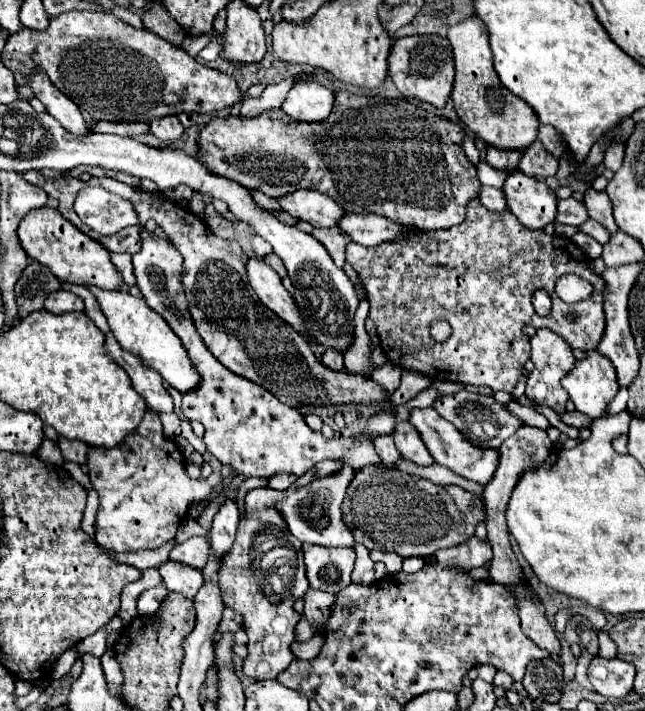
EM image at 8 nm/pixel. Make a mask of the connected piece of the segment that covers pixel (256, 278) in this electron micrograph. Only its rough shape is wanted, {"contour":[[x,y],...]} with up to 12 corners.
{"contour":[[248,258],[250,286],[260,302],[306,336],[302,316],[280,276]]}

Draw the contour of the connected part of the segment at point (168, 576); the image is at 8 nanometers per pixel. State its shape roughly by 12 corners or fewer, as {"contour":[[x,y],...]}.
{"contour":[[164,562],[158,572],[170,592],[194,600],[202,572]]}

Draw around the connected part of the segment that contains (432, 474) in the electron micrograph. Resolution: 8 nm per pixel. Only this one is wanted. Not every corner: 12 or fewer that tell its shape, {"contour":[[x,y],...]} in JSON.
{"contour":[[398,460],[394,468],[428,478],[436,484],[456,484],[472,494],[482,494],[480,484],[470,482],[448,468],[432,464],[420,468]]}

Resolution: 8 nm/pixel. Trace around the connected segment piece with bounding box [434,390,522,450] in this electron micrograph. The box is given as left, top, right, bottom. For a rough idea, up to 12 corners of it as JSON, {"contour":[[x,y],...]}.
{"contour":[[440,396],[436,412],[478,448],[498,450],[522,422],[492,396]]}

